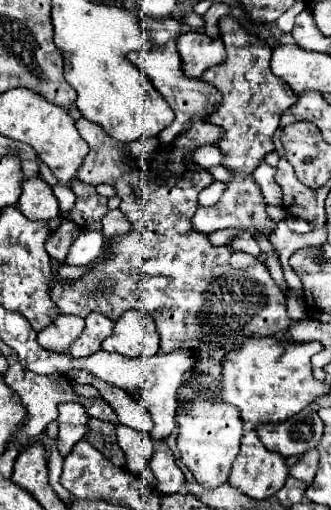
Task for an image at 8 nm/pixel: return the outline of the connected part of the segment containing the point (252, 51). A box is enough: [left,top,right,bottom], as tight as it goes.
[192,18,296,236]

